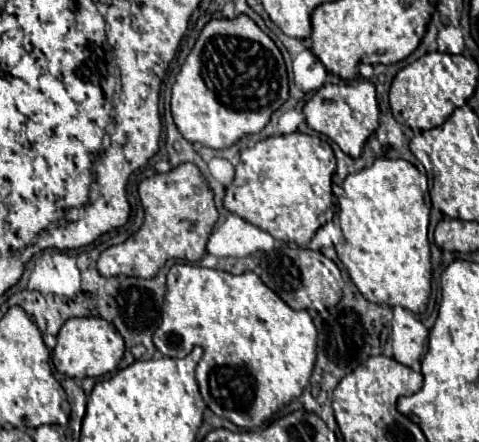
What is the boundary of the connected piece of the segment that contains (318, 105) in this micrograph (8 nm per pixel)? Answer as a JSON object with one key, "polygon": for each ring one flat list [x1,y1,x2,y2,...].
{"polygon":[[360,80,358,84,324,84,316,94,304,104,306,124,332,138,346,154,358,158,366,140,378,128,378,102,376,102,376,88,370,80]]}

